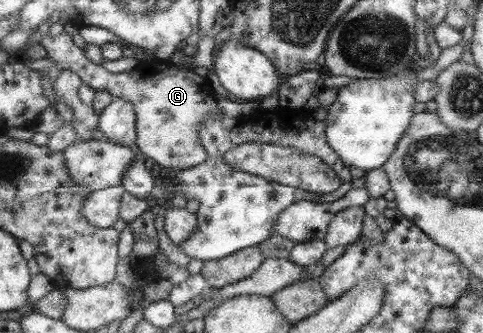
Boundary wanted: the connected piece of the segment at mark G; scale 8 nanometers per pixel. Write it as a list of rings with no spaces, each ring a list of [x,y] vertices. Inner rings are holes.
[[[66,32],[51,36],[45,34],[40,42],[59,68],[71,70],[82,77],[84,83],[93,90],[110,91],[117,98],[133,102],[137,114],[136,145],[146,156],[151,157],[165,169],[187,171],[208,160],[208,151],[200,140],[200,125],[207,116],[221,113],[218,95],[211,87],[207,76],[179,68],[169,61],[140,61],[131,70],[110,73],[101,64],[93,63],[84,48],[77,47],[73,37]]]

